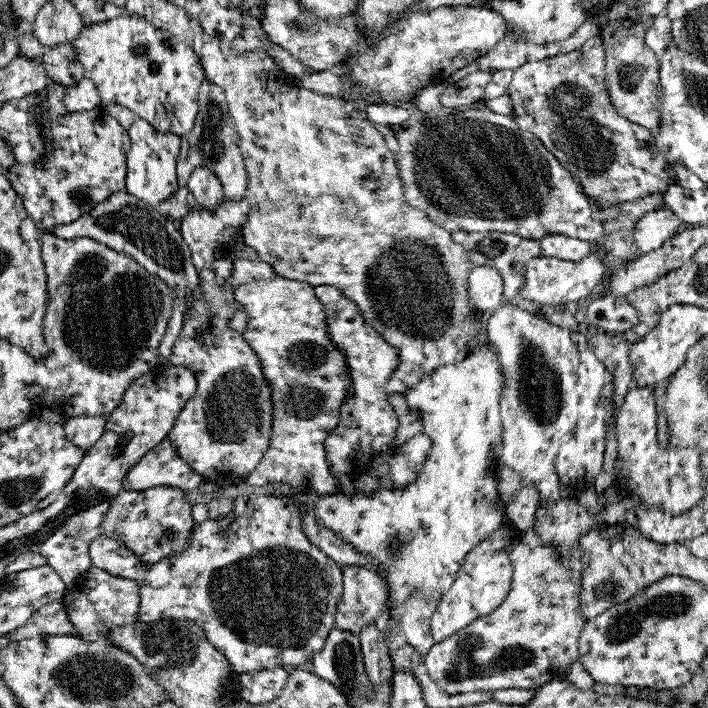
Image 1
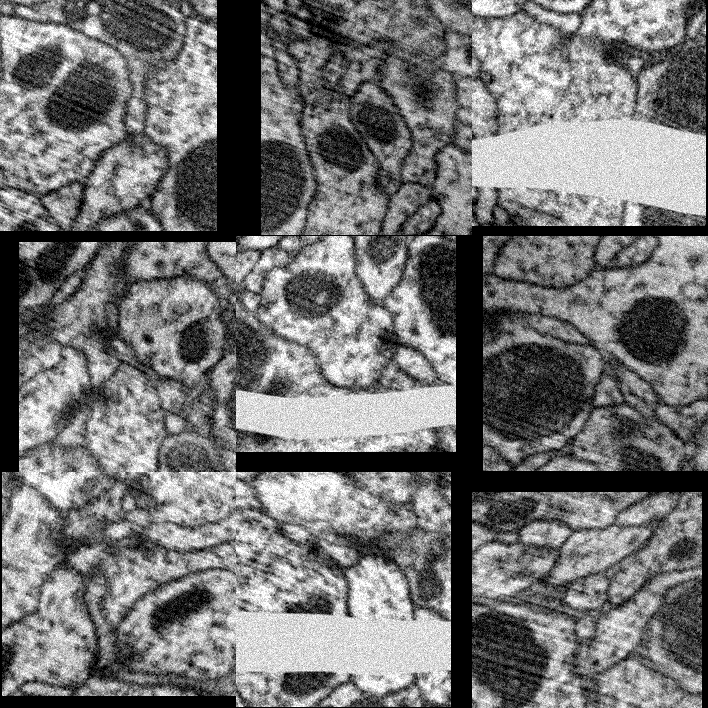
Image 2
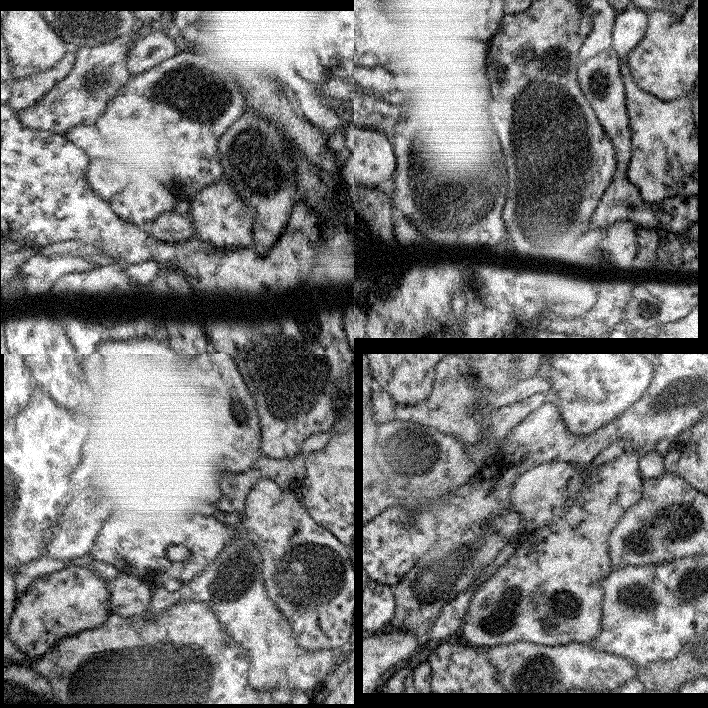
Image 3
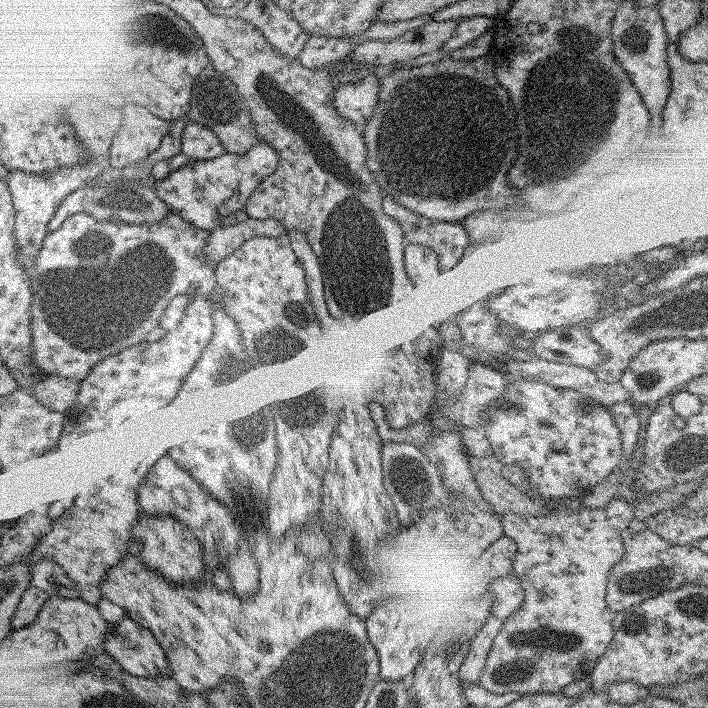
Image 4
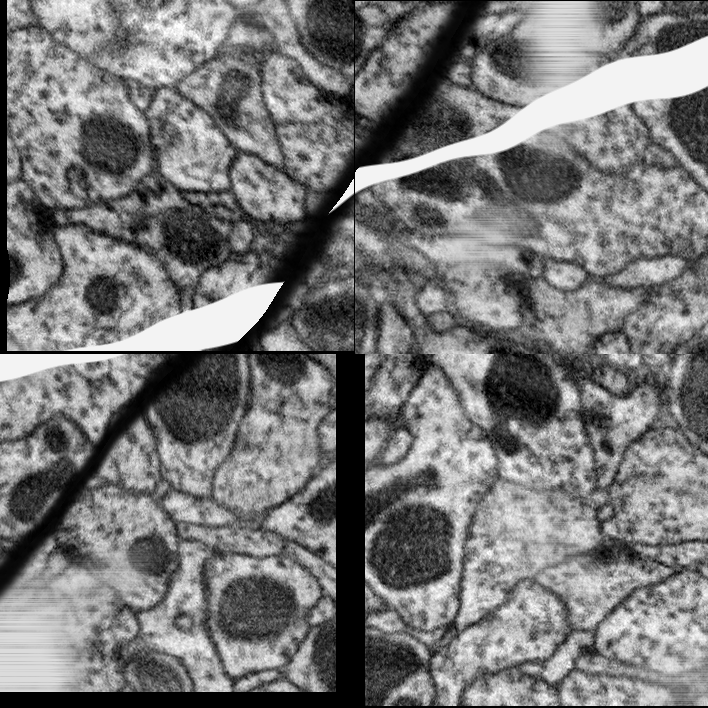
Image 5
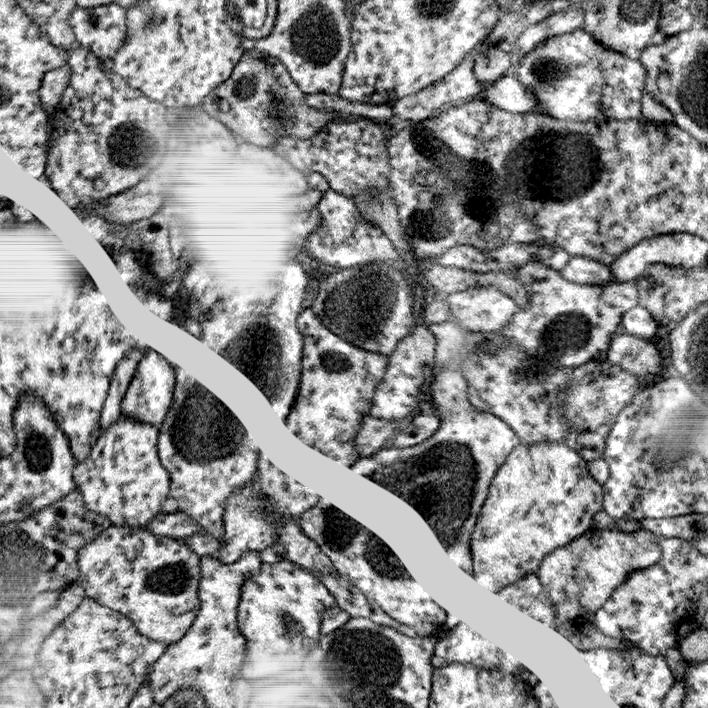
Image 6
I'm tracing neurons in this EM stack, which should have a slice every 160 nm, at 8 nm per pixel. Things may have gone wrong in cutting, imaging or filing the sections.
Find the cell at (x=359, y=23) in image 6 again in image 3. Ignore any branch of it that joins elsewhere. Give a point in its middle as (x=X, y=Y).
(x=478, y=5)

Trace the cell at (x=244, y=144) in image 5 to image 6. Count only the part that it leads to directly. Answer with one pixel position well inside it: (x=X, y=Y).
(x=241, y=105)

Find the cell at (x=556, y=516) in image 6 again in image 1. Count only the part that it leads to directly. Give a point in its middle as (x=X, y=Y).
(x=483, y=581)

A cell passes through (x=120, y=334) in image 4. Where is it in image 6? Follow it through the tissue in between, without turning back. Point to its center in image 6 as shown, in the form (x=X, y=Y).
(x=63, y=326)

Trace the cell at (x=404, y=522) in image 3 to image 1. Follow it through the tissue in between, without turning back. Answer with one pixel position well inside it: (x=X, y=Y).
(x=365, y=595)

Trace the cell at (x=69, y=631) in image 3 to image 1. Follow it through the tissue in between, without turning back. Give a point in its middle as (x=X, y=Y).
(x=18, y=594)

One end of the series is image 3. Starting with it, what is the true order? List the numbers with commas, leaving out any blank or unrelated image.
3, 4, 1, 2, 5, 6

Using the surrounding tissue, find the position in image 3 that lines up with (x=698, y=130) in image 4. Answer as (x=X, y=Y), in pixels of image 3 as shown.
(x=672, y=163)

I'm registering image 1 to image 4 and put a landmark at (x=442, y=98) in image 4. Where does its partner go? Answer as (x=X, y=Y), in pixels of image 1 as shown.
(x=476, y=140)

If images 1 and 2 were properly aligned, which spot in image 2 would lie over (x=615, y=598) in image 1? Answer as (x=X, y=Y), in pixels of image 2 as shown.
(x=148, y=598)

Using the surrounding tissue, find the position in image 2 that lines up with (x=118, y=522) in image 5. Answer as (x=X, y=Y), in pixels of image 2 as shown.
(x=166, y=316)

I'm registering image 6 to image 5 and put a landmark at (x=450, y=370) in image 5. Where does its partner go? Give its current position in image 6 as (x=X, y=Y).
(x=456, y=363)

